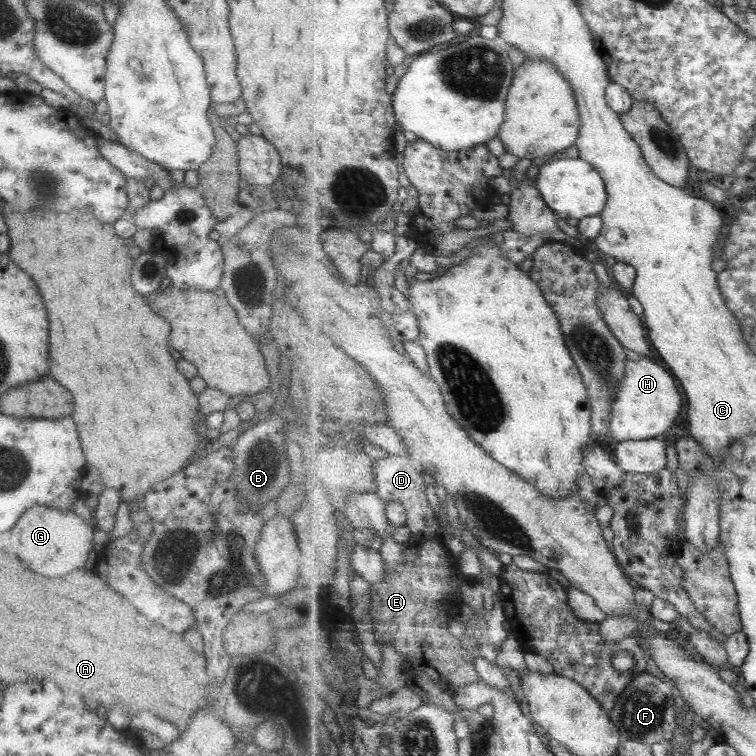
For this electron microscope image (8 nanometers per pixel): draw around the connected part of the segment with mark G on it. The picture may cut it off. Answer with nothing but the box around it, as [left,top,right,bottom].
[11,505,95,578]

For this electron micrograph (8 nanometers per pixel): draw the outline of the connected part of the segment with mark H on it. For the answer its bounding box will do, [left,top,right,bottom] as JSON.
[607,356,683,443]

